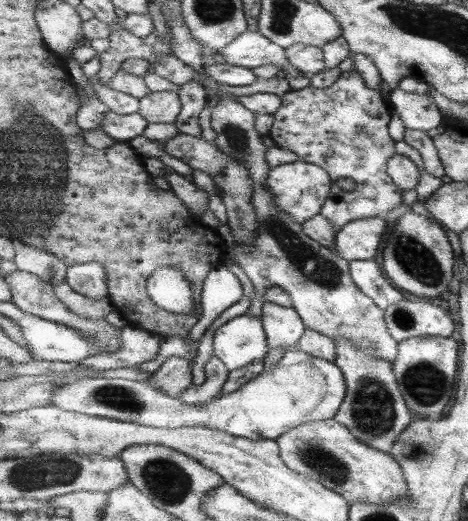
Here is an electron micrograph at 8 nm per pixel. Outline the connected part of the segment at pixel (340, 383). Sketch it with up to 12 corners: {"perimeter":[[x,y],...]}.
{"perimeter":[[296,347],[197,404],[145,382],[87,378],[51,402],[150,427],[251,440],[335,418],[346,377]]}

